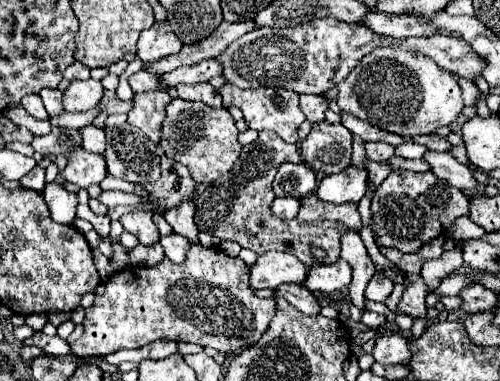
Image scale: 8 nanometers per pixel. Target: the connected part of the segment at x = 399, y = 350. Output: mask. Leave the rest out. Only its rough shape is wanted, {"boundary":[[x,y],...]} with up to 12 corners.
{"boundary":[[400,332],[376,342],[372,356],[380,364],[408,364],[408,338]]}

